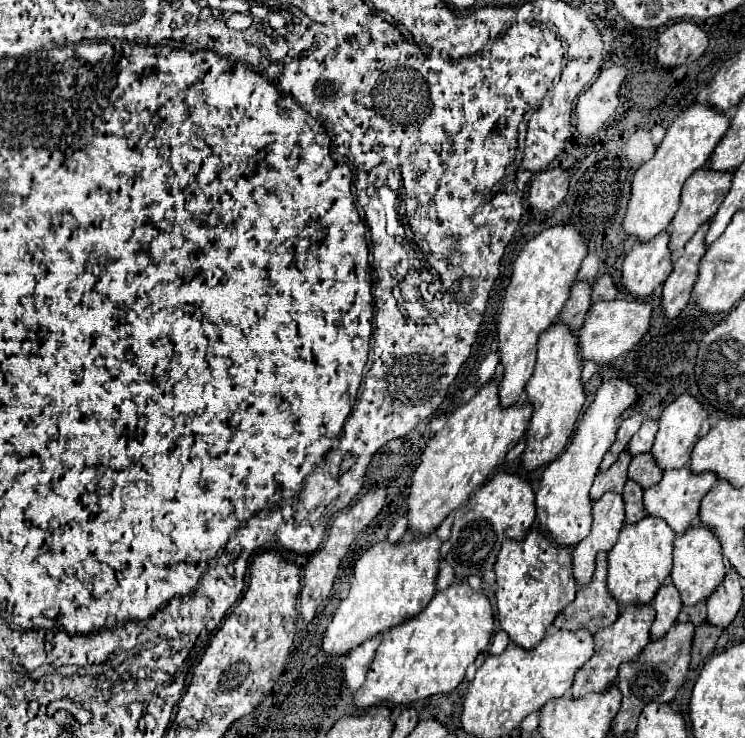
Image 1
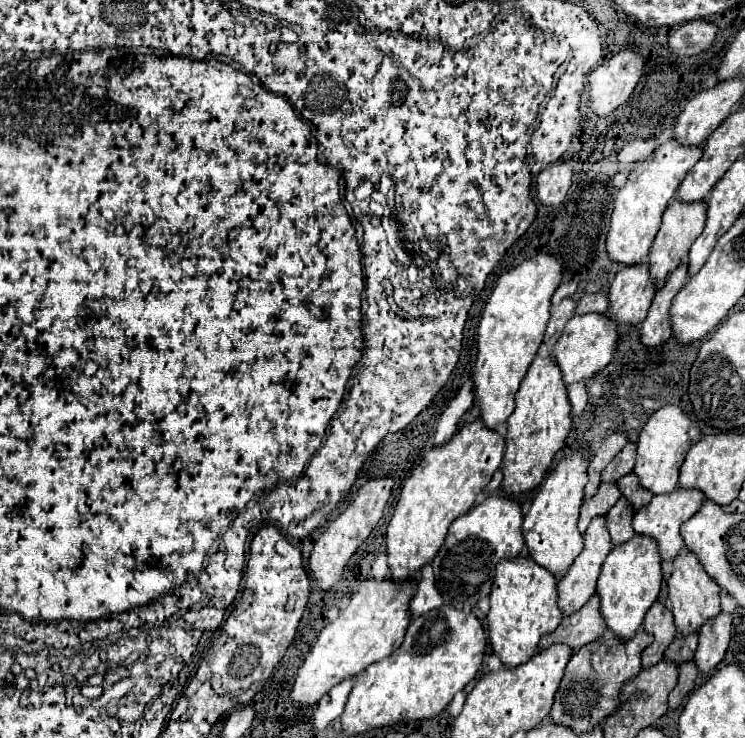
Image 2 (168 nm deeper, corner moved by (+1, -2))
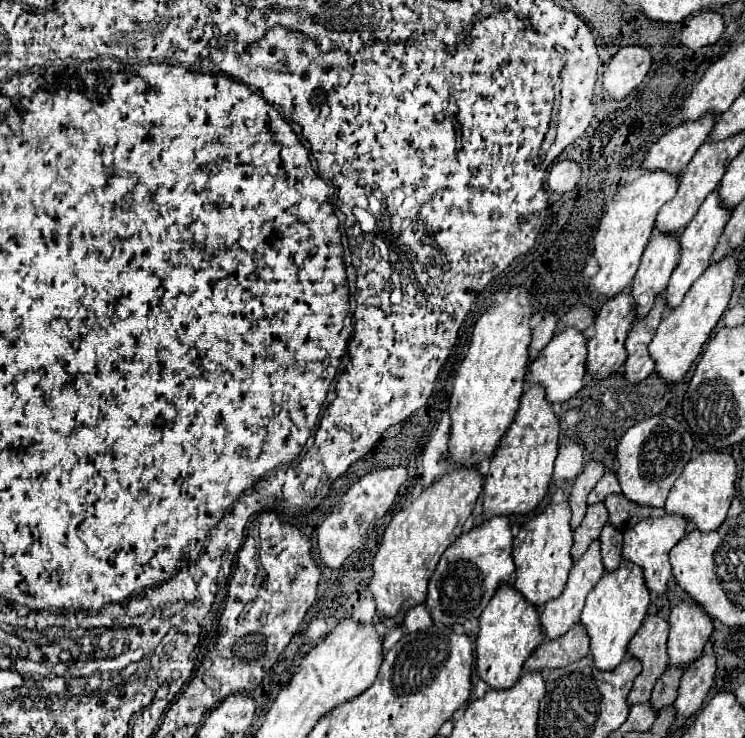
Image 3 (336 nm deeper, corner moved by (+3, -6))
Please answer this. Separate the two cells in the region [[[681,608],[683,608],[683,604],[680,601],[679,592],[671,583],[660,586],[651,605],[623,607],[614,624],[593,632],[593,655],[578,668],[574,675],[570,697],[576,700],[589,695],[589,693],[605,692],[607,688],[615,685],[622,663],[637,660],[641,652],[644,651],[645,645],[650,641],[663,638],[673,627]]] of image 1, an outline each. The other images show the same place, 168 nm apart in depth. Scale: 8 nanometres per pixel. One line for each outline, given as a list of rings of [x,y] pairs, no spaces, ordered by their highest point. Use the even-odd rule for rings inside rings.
[[[663,584],[656,591],[656,596],[651,603],[655,610],[655,620],[650,630],[651,641],[660,640],[670,630],[683,608],[679,592],[673,584]]]
[[[651,605],[643,607],[623,607],[616,622],[606,628],[593,632],[594,652],[584,665],[578,668],[573,677],[570,697],[574,700],[589,693],[605,692],[617,683],[617,676],[622,663],[637,660],[650,639],[650,630],[655,620],[655,610]]]

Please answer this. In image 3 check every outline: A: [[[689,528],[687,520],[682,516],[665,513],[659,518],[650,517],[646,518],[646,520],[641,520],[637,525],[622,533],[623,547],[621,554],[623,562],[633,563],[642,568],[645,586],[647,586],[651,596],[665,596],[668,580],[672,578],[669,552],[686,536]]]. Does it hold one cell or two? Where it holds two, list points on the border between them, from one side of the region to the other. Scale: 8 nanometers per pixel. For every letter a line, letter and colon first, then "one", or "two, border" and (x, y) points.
A: one

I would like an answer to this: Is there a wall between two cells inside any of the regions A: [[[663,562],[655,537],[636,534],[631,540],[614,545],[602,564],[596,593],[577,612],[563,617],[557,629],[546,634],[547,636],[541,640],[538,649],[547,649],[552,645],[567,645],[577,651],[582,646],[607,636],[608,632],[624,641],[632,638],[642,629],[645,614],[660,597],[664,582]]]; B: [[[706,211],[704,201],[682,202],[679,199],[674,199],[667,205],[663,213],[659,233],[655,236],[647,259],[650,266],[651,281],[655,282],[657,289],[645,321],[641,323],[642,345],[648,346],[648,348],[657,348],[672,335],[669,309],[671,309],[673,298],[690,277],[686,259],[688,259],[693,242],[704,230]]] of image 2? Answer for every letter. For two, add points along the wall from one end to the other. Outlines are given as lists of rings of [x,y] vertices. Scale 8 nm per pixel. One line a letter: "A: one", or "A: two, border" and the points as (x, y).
A: two, border (596, 592), (599, 597), (599, 613), (608, 631)
B: two, border (685, 261), (666, 278), (657, 290)

